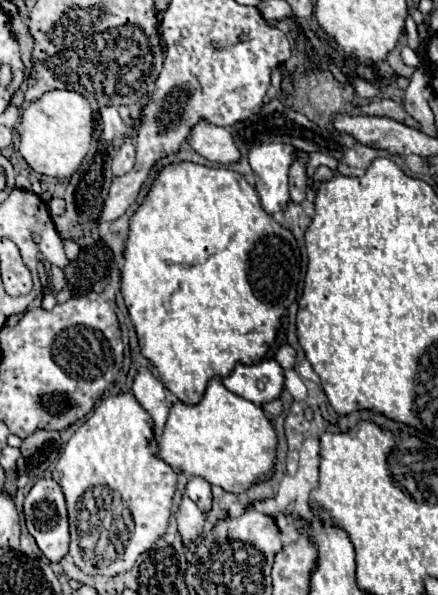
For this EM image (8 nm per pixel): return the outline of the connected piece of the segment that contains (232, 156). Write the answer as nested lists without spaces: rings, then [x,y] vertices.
[[[200,120],[196,126],[192,126],[186,144],[210,162],[230,164],[240,158],[230,132],[222,126],[210,124],[208,120]]]

